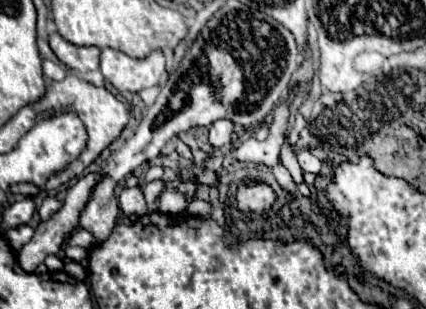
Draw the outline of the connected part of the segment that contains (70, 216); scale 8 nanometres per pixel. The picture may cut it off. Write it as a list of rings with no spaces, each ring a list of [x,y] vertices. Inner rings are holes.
[[[87,173],[87,175],[79,177],[79,181],[77,181],[73,187],[67,189],[67,195],[65,195],[65,201],[63,201],[61,209],[55,211],[47,221],[41,221],[41,223],[37,225],[37,229],[35,229],[33,239],[31,239],[27,245],[23,245],[23,249],[19,251],[19,265],[23,267],[23,271],[33,273],[35,267],[37,267],[39,263],[43,263],[47,255],[57,255],[57,253],[63,251],[65,239],[67,239],[67,237],[71,235],[71,231],[79,225],[79,215],[81,215],[83,207],[87,205],[93,187],[95,187],[99,181],[101,181],[101,175],[99,175],[99,173]]]

